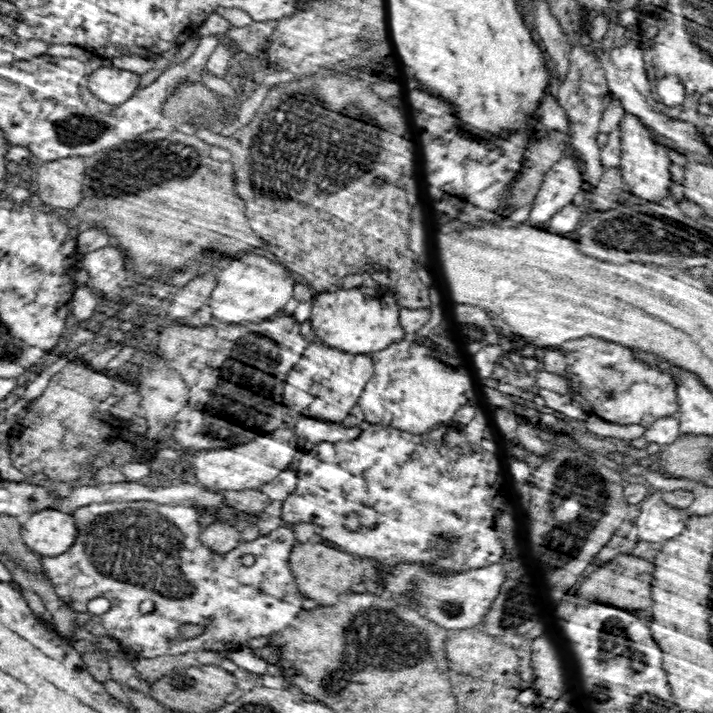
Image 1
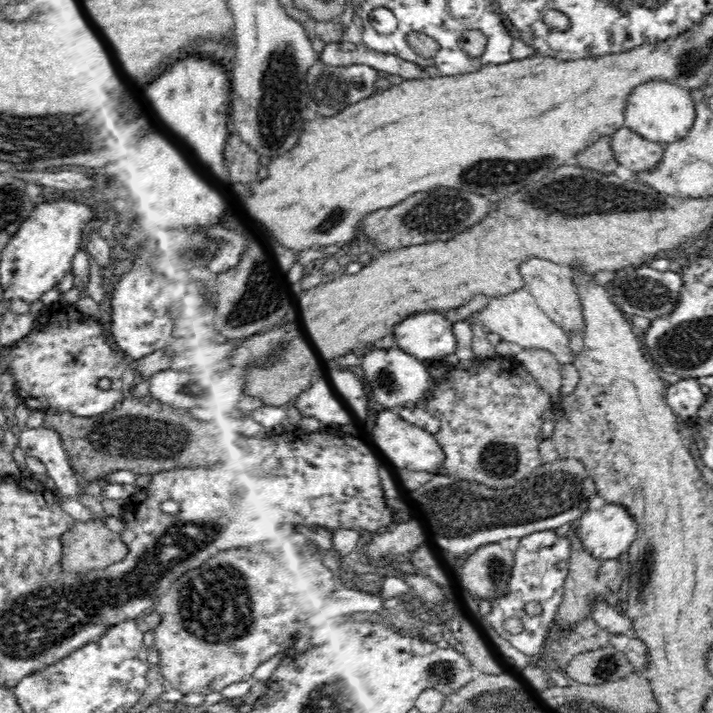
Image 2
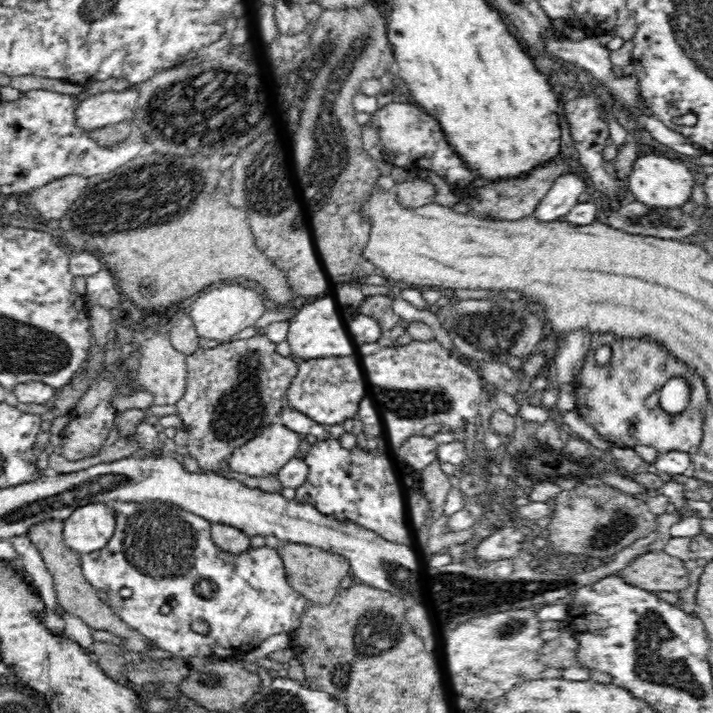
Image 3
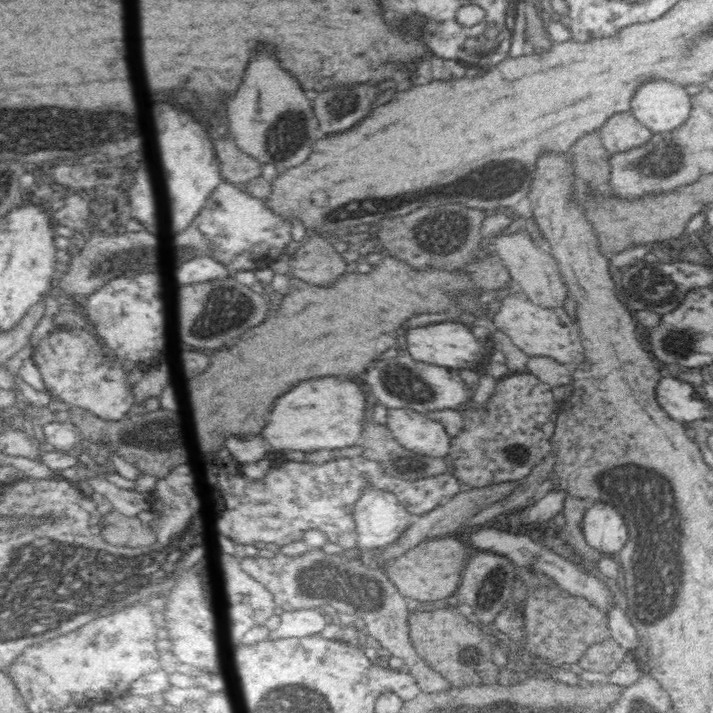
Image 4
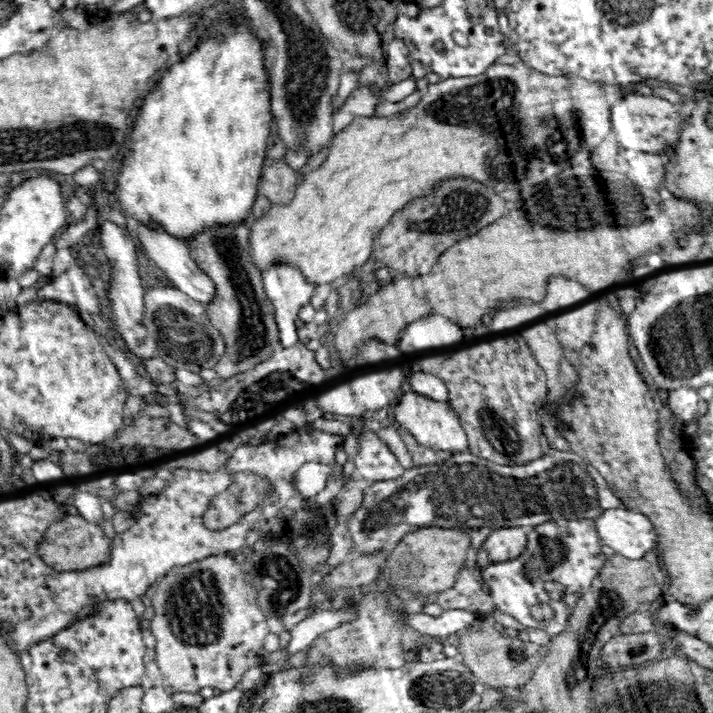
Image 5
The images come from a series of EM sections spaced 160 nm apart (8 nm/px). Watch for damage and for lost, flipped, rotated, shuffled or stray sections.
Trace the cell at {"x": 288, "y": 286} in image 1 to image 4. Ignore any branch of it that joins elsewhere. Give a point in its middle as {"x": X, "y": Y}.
{"x": 539, "y": 332}

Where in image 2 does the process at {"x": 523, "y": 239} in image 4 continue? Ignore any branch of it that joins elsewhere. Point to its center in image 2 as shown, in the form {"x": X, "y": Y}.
{"x": 550, "y": 283}

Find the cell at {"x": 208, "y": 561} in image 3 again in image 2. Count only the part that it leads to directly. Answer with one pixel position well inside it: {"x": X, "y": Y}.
{"x": 542, "y": 563}

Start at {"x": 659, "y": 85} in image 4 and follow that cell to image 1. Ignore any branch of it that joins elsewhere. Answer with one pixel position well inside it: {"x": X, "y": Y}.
{"x": 107, "y": 84}

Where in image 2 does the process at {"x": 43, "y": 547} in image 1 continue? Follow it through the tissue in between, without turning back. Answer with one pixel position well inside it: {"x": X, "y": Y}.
{"x": 610, "y": 533}

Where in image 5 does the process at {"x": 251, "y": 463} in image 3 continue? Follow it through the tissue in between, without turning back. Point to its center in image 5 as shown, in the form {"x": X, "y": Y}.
{"x": 437, "y": 425}

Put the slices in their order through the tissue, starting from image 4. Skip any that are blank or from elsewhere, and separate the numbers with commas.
4, 2, 5, 3, 1

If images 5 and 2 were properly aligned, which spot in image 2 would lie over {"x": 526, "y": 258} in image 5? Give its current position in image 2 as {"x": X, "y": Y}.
{"x": 513, "y": 250}

